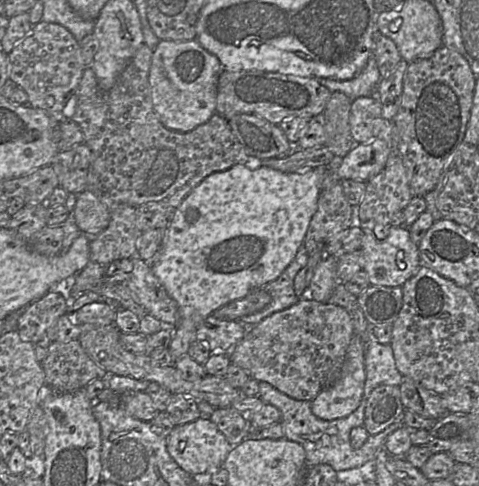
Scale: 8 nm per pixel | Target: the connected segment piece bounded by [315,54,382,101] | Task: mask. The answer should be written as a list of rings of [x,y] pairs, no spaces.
[[[372,54],[365,67],[350,80],[315,79],[327,87],[331,93],[342,92],[353,101],[358,97],[376,96],[376,88],[381,78],[376,58]]]

